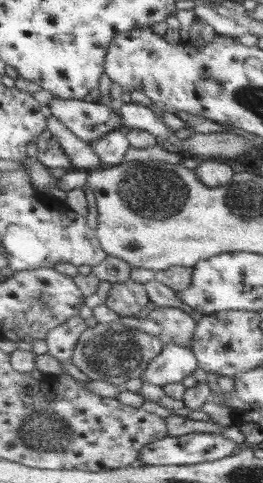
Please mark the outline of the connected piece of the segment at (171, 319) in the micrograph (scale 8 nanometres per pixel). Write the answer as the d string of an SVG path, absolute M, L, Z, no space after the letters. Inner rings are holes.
M158 307L146 319L124 318L124 324L160 338L166 345L178 344L192 348L197 336L199 322L190 313L178 307Z

